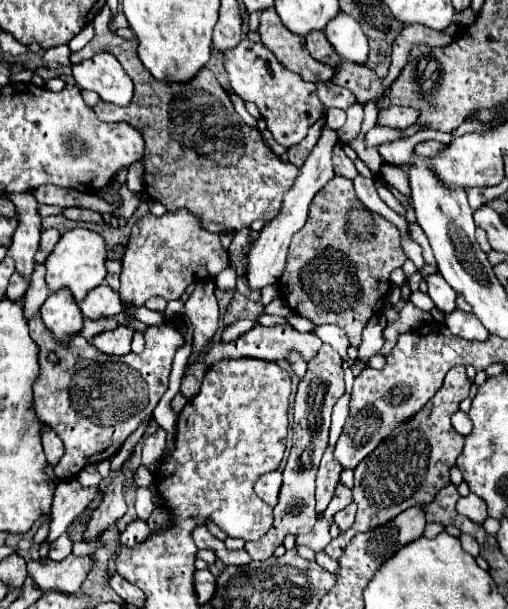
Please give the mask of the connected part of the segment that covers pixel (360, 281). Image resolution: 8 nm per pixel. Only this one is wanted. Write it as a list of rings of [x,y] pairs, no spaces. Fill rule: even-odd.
[[[336,175],[314,196],[304,228],[292,238],[288,262],[280,276],[280,290],[292,312],[314,324],[334,324],[342,328],[350,346],[358,348],[368,320],[380,314],[378,302],[382,302],[392,288],[390,272],[404,264],[406,254],[400,244],[400,230],[376,212],[370,212],[374,234],[366,240],[352,238],[348,234],[350,210],[370,212],[356,198],[352,180]]]

